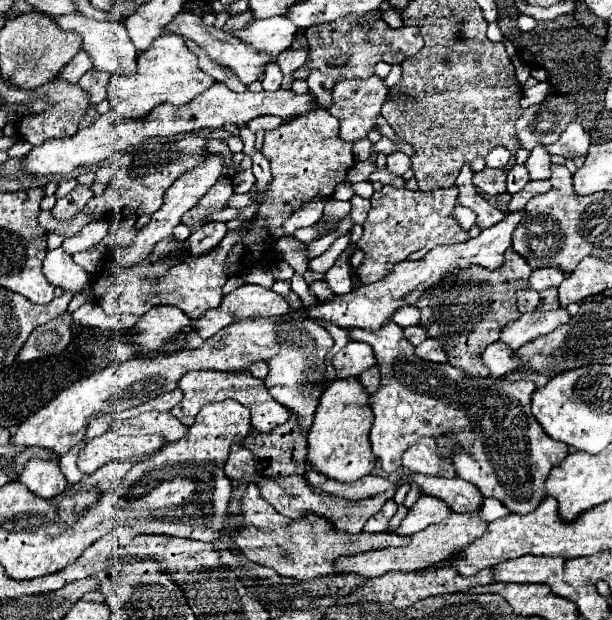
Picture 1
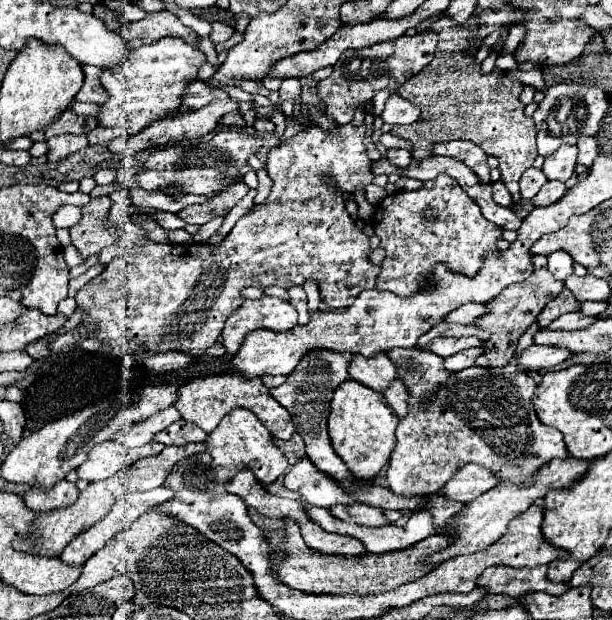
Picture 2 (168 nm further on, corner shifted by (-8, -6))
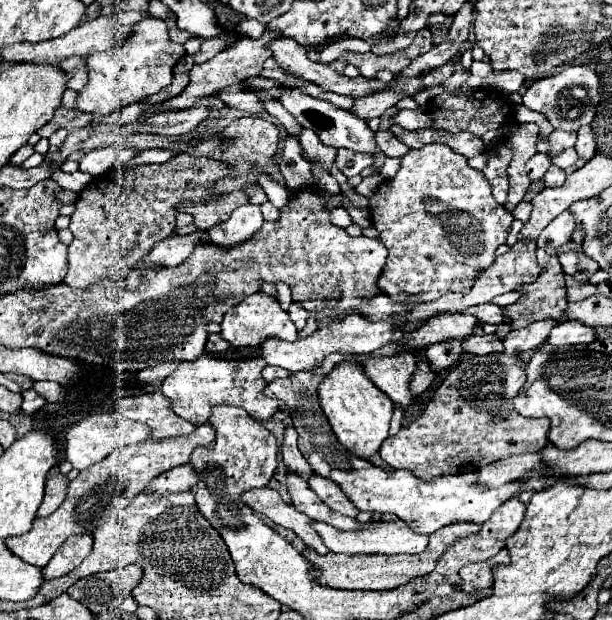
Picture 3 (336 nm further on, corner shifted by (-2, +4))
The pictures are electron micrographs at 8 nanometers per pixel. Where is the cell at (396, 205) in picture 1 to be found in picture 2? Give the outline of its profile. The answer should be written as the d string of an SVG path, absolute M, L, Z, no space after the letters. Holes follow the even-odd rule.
M447 174L423 182L419 190L399 190L385 196L375 208L373 228L387 252L381 264L383 270L377 278L377 288L397 296L413 296L427 288L429 276L437 264L443 264L457 274L477 274L483 256L497 250L497 240L503 232L497 224L483 218L477 202Z

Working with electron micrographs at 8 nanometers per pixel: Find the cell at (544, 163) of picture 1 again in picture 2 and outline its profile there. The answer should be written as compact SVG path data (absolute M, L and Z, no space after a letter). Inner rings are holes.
M565 144L559 150L555 150L549 158L545 158L543 172L549 180L567 182L575 170L575 164L577 164L577 146Z

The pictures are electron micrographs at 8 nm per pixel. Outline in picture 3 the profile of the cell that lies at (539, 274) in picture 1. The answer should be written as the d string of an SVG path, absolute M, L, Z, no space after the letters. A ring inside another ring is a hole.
M565 210L559 218L555 218L537 238L537 246L543 248L547 254L557 256L559 248L565 246L571 240L571 230L575 230L575 220L573 216Z

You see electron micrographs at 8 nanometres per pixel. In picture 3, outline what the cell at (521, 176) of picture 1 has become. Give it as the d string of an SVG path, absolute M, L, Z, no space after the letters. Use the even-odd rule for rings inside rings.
M537 152L533 158L527 160L527 164L525 164L525 172L527 172L529 180L541 180L549 166L551 166L551 158L549 158L547 154Z

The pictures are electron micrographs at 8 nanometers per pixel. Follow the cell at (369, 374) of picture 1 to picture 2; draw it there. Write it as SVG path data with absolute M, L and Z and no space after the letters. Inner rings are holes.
M393 380L389 390L385 392L385 398L389 406L397 412L399 418L403 418L409 412L409 392L405 390L405 384L399 380Z

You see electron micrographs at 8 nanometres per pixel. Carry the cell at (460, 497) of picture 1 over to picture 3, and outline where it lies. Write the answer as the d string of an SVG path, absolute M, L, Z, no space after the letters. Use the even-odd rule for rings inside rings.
M287 424L287 432L285 432L285 440L283 440L281 450L283 450L283 462L285 462L287 470L301 476L303 480L309 480L313 470L307 464L307 460L303 458L303 454L299 452L299 448L297 448L297 432L291 424Z

